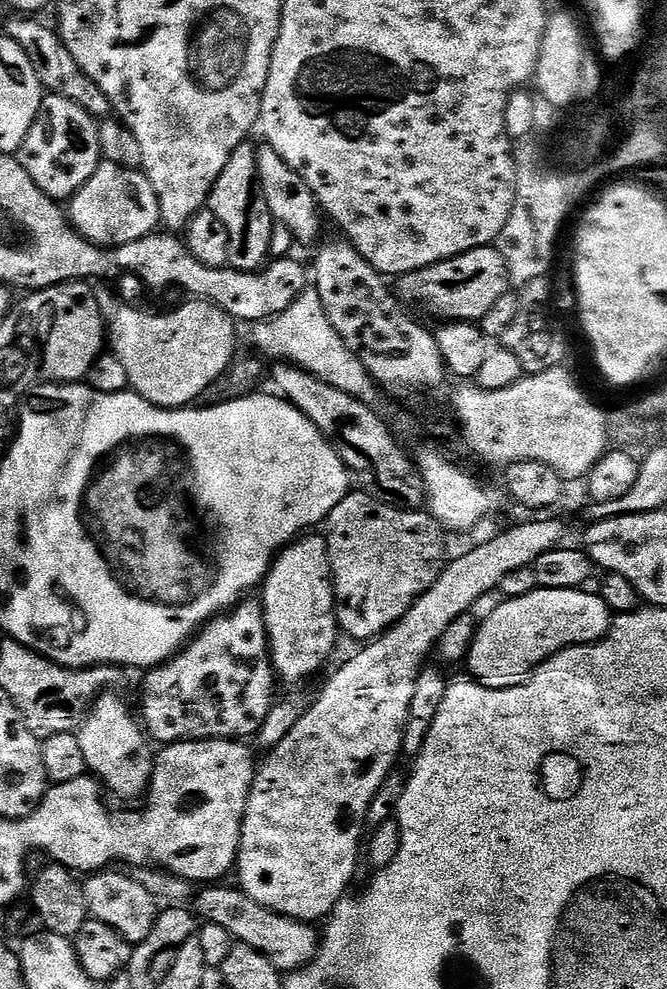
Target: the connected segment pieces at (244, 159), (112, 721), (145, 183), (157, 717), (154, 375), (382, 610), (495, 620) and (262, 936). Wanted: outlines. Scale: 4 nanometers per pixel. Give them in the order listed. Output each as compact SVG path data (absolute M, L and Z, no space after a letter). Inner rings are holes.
M245 142L234 150L214 182L212 192L208 196L207 211L216 215L218 222L226 226L226 234L230 234L232 248L240 252L240 248L264 248L264 244L272 246L272 235L268 232L268 220L273 216L264 216L264 203L267 202L260 187L258 174L257 149ZM244 232L252 232L252 236L244 236Z
M105 691L93 700L92 707L87 709L83 717L84 725L78 728L78 735L82 752L86 754L88 772L99 778L107 791L109 788L114 795L132 800L135 796L143 797L149 791L154 752L148 749L150 740L141 721L137 717L135 720L127 702L112 692L115 691Z
M101 163L90 182L71 197L70 219L73 228L92 244L115 246L129 244L144 236L151 236L161 227L158 198L150 186L147 175L134 168Z
M241 602L231 610L211 619L175 656L170 660L157 664L155 668L147 669L143 673L144 676L144 716L142 715L142 724L146 729L147 735L153 741L161 740L161 745L177 743L181 740L230 740L233 738L248 738L244 736L255 737L259 733L260 727L264 725L266 714L272 709L274 701L277 699L276 684L278 685L278 677L276 669L272 667L272 654L268 646L268 631L264 625L264 613L261 605L247 604Z
M99 288L95 289L96 301L100 307L100 312L104 316L104 326L106 329L106 340L110 345L111 355L118 358L118 362L122 362L122 366L126 369L126 375L130 377L130 382L128 383L129 389L136 392L140 395L143 400L155 404L158 408L187 408L193 402L199 401L196 400L199 398L203 392L207 393L211 389L212 385L232 367L234 363L234 357L237 355L236 352L236 328L237 325L234 323L231 316L227 312L224 312L218 305L212 304L207 299L201 298L192 298L187 302L189 304L184 304L181 308L176 308L173 312L164 312L161 316L151 316L148 312L139 312L132 304L127 304L124 300L119 300L114 293L111 292L108 288Z
M353 491L344 497L328 516L326 547L328 564L332 567L332 589L336 591L336 615L341 629L344 628L359 642L371 642L384 635L392 625L397 624L420 596L444 573L445 529L435 517L424 510L409 510L395 503L383 504L364 492Z
M537 586L530 594L522 594L518 598L505 598L500 606L489 611L484 617L485 620L479 621L476 637L466 657L466 665L468 664L469 670L472 671L469 673L473 677L492 682L497 676L500 679L497 681L508 682L513 678L527 677L539 664L545 664L563 648L571 648L573 644L589 644L593 640L602 639L612 627L614 613L599 594L586 592L583 587L554 590Z
M204 886L196 896L194 912L201 921L217 924L232 935L233 941L250 946L259 952L271 956L277 965L284 970L296 970L308 966L318 955L318 932L311 923L303 920L291 920L288 916L280 916L274 910L262 906L250 898L239 887L216 888L220 886Z

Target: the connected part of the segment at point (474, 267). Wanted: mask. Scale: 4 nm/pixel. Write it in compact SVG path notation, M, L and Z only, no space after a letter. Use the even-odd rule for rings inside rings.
M496 246L475 248L461 256L399 277L398 296L405 305L425 304L444 322L479 322L498 298L509 295L507 264Z

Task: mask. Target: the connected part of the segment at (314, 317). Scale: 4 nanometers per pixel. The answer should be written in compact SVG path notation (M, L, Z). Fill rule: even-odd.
M314 288L301 293L282 314L259 321L253 328L255 344L262 353L272 357L270 359L294 363L356 399L371 404L376 402L379 392L376 382L357 358L356 352L346 346L342 336L334 329L333 323L326 316L322 298Z

